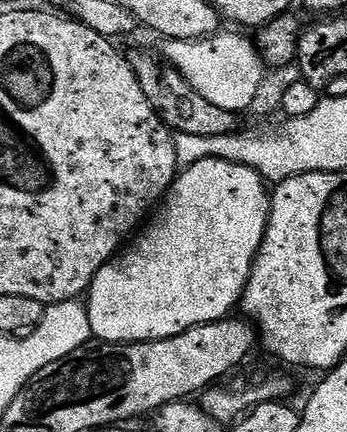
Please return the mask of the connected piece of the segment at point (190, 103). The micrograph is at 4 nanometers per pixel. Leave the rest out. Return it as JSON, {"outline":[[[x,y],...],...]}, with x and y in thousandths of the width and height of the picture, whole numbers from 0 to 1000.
{"outline":[[[378,123],[372,139],[383,164],[395,174],[395,192],[406,192],[406,211],[418,211],[418,229],[452,257],[458,273],[481,289],[496,310],[513,313],[660,313],[692,296],[692,273],[680,264],[648,257],[637,248],[614,248],[602,229],[588,229],[582,220],[568,220],[556,201],[527,176],[481,148],[478,141],[447,132],[435,123]]]}

